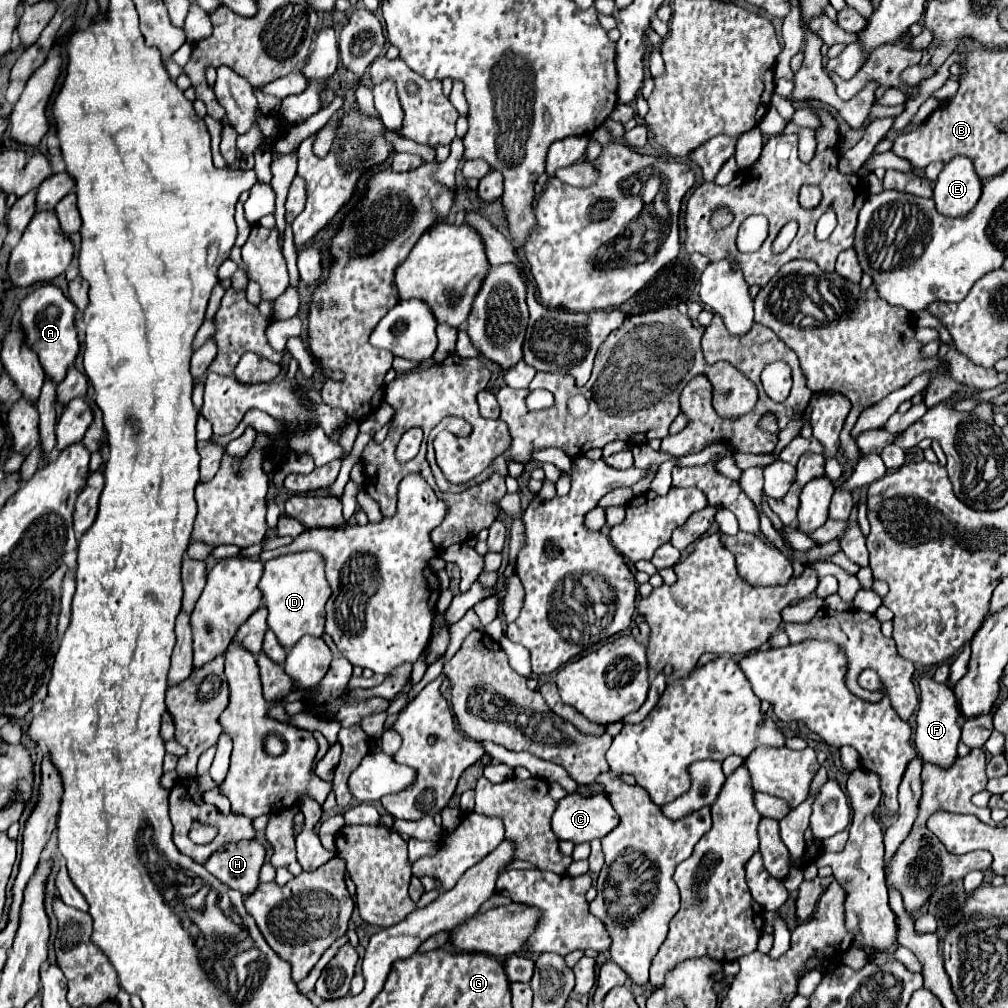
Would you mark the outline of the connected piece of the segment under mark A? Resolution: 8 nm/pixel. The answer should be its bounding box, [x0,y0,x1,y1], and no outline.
[21,284,79,384]

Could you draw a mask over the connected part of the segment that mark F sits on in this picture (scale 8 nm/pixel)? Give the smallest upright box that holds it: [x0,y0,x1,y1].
[915,676,961,768]

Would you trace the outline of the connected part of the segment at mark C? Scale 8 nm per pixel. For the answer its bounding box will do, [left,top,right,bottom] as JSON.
[553,794,619,844]

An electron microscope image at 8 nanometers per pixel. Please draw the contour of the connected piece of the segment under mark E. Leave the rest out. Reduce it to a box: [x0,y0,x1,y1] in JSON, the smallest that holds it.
[933,156,981,216]

